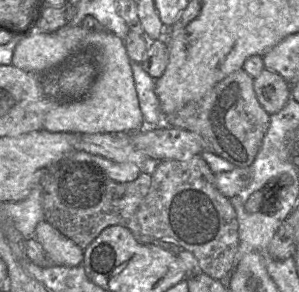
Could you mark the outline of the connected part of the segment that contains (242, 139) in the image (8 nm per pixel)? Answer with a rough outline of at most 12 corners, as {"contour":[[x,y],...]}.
{"contour":[[241,68],[164,117],[237,168],[270,124]]}

